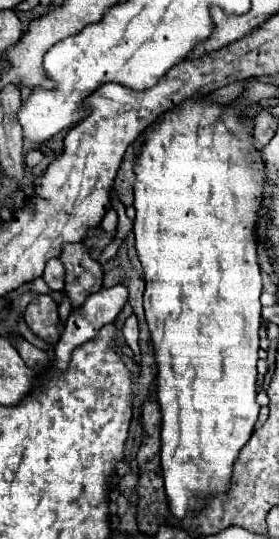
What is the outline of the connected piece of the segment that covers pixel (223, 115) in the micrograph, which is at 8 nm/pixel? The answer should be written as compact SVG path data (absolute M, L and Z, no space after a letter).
M189 99L185 103L181 103L177 109L169 111L163 115L161 121L157 121L157 125L149 131L145 143L143 143L143 153L149 153L151 159L139 159L137 165L135 165L135 175L137 175L137 181L135 181L135 203L133 207L137 209L137 217L133 221L133 233L135 233L135 247L137 247L137 255L139 255L139 261L143 265L145 291L143 294L143 306L145 311L145 319L147 319L147 325L149 325L149 333L151 333L151 341L153 341L153 351L155 351L155 363L157 363L157 377L155 377L155 389L157 389L157 403L161 407L161 469L163 469L163 479L165 479L165 493L167 493L167 507L169 507L169 513L175 517L175 519L183 519L187 513L199 513L203 507L205 507L205 501L215 497L215 495L221 495L221 493L227 493L229 491L229 485L231 485L231 473L233 473L233 463L239 455L239 451L243 449L243 445L249 441L251 433L253 433L253 427L255 427L255 421L257 421L257 415L259 415L259 403L255 401L257 397L257 353L259 353L259 329L261 326L261 302L260 296L262 293L262 277L261 271L259 271L259 265L257 265L257 251L255 251L255 221L257 221L257 207L259 207L259 199L263 195L263 161L259 159L259 155L255 153L255 145L253 145L253 135L249 133L249 129L245 127L245 117L239 115L235 109L231 107L219 107L219 105L213 105L209 103L207 99Z

